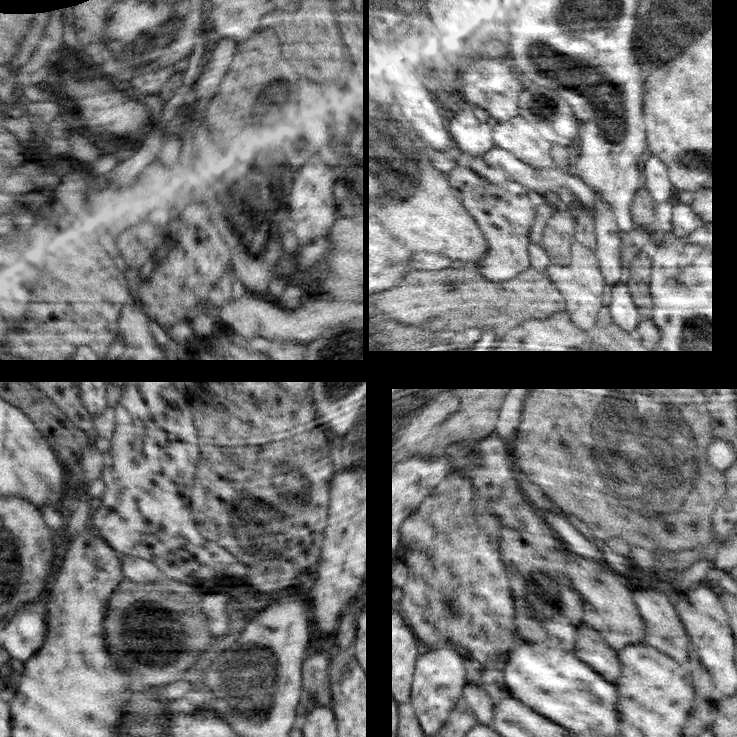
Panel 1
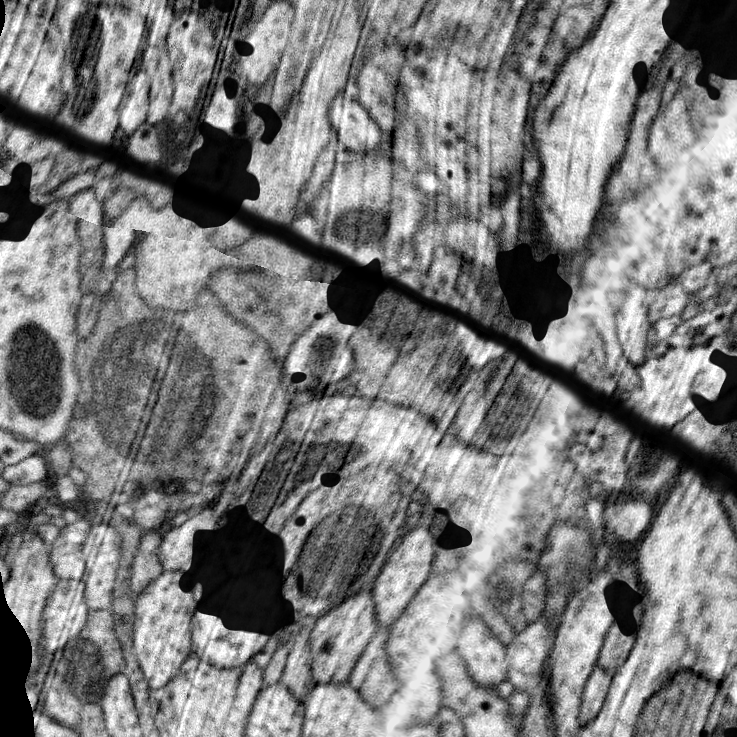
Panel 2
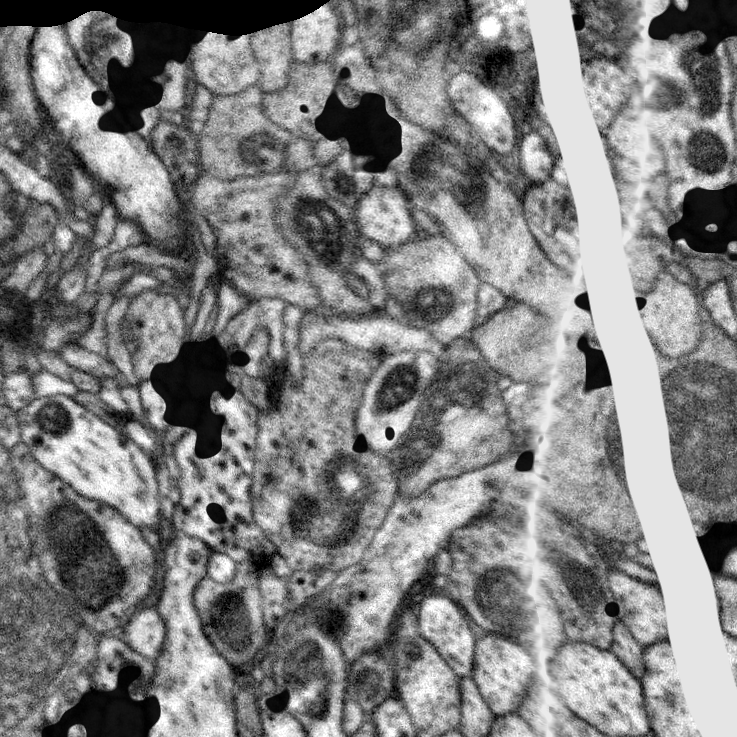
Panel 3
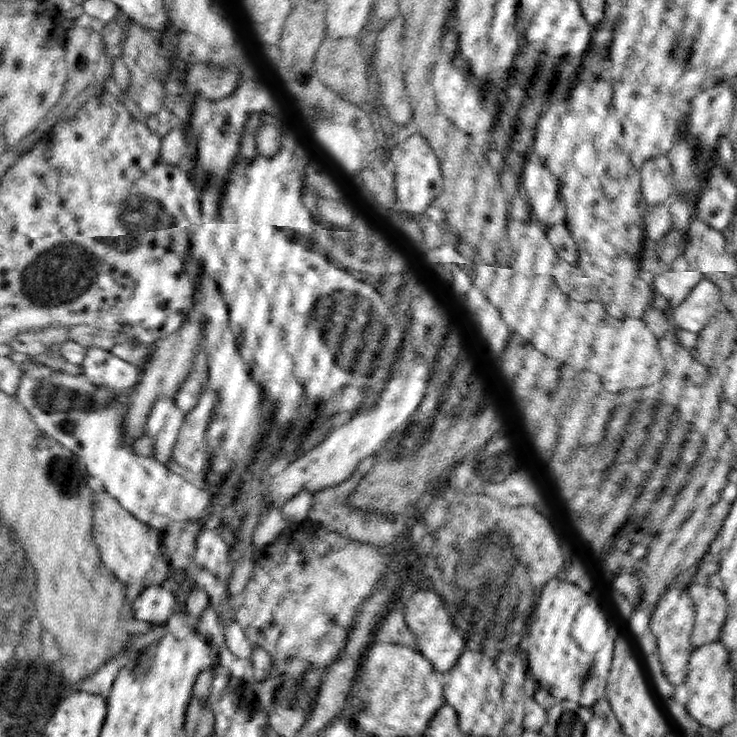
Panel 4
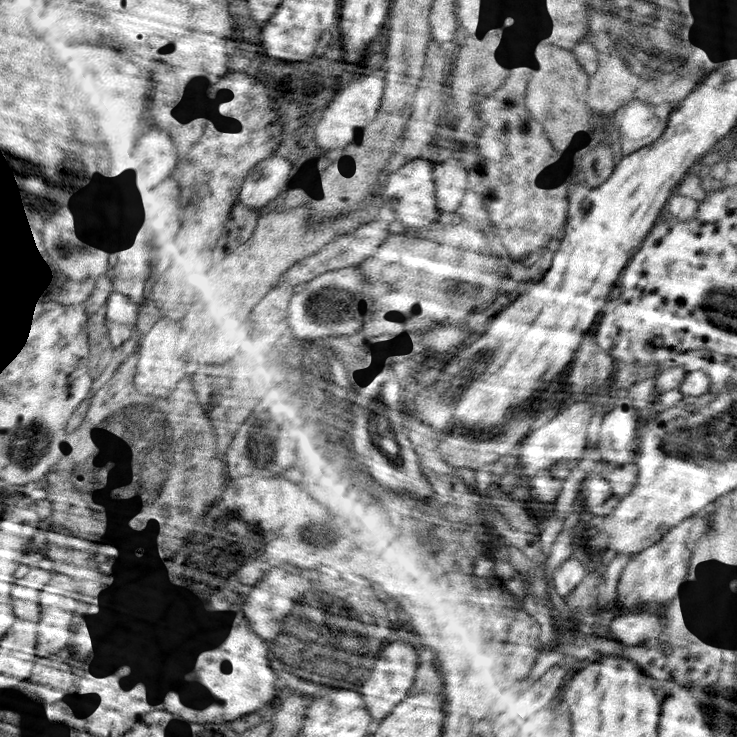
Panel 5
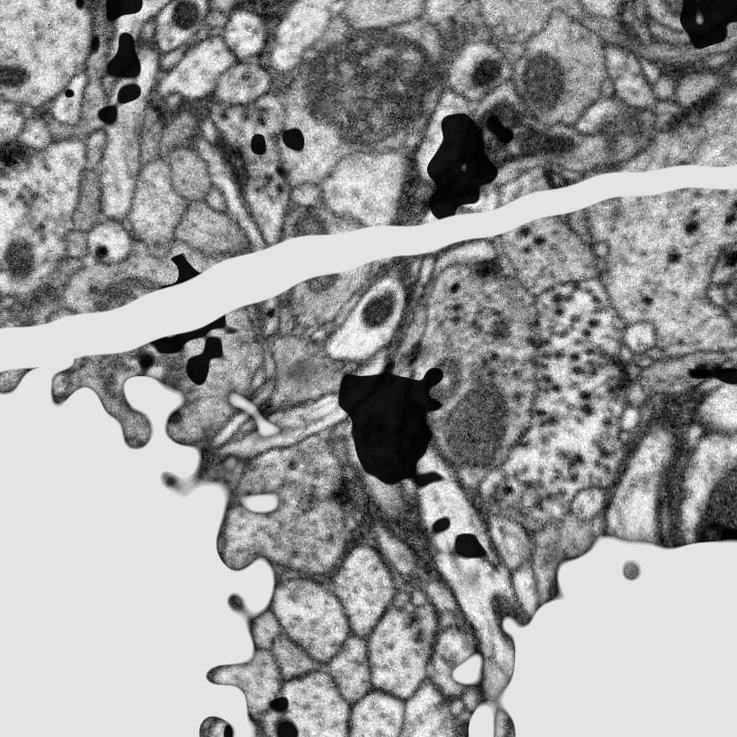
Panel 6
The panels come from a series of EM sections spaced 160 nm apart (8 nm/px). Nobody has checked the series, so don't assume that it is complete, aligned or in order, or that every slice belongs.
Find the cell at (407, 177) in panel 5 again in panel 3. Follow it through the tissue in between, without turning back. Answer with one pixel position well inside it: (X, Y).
(382, 213)

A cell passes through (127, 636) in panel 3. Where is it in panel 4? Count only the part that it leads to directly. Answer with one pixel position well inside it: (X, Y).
(158, 607)

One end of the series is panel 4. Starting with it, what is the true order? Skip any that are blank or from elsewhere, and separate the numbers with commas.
4, 5, 2, 3, 1, 6

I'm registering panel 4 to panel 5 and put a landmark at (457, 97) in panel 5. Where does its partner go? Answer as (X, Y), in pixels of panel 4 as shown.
(361, 92)

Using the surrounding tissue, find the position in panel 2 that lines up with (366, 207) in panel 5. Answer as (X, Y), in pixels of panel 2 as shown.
(310, 143)

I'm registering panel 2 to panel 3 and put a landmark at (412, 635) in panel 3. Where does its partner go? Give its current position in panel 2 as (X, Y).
(446, 557)

